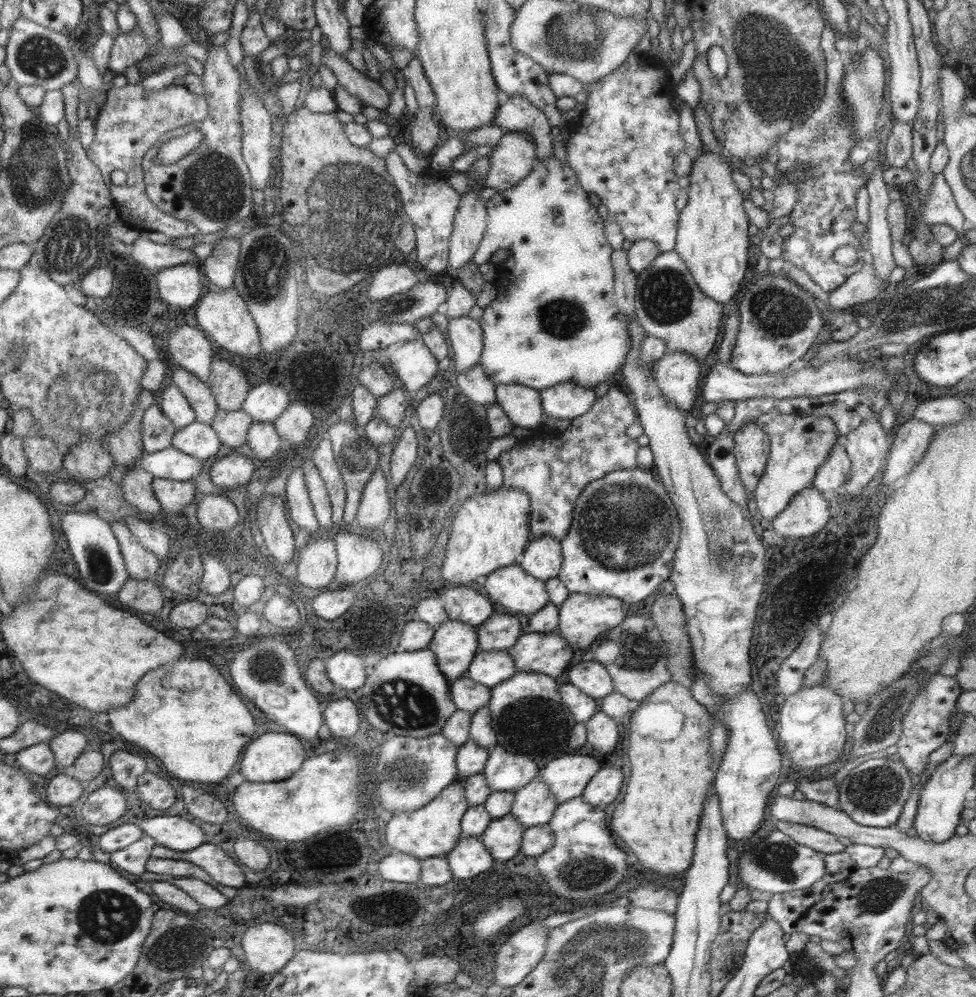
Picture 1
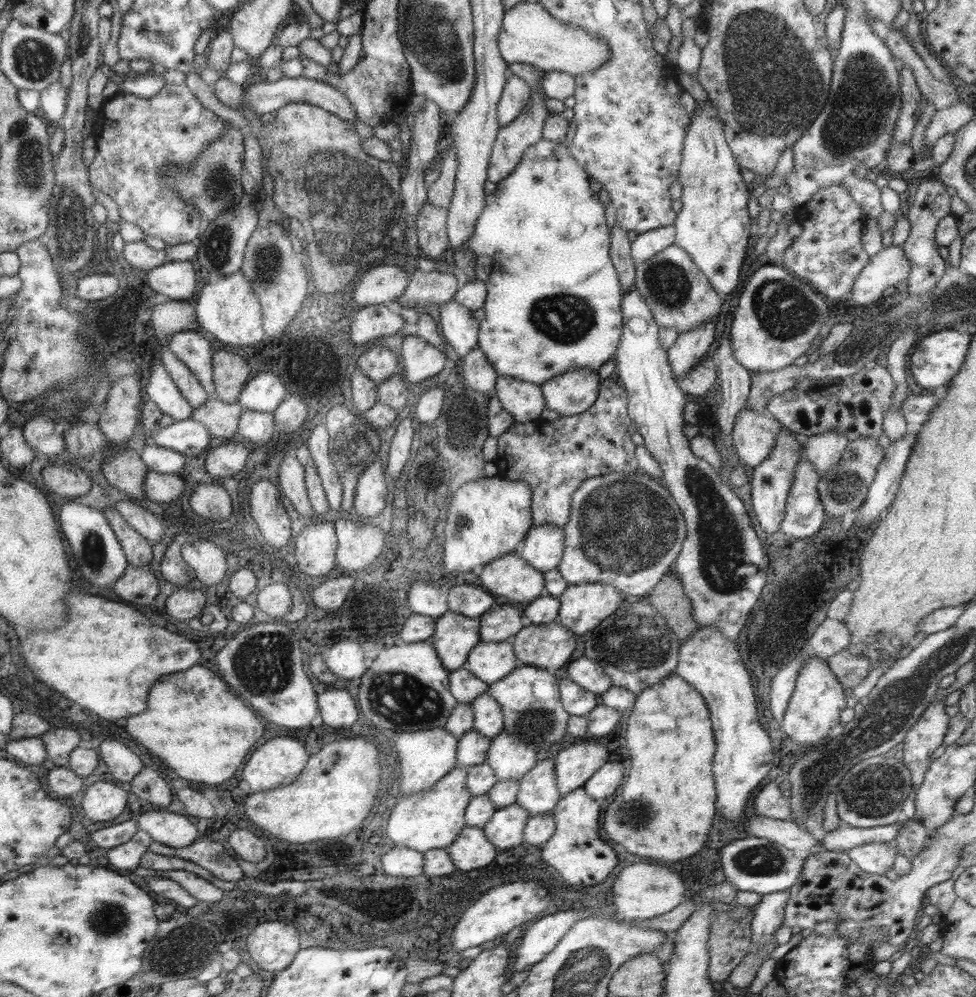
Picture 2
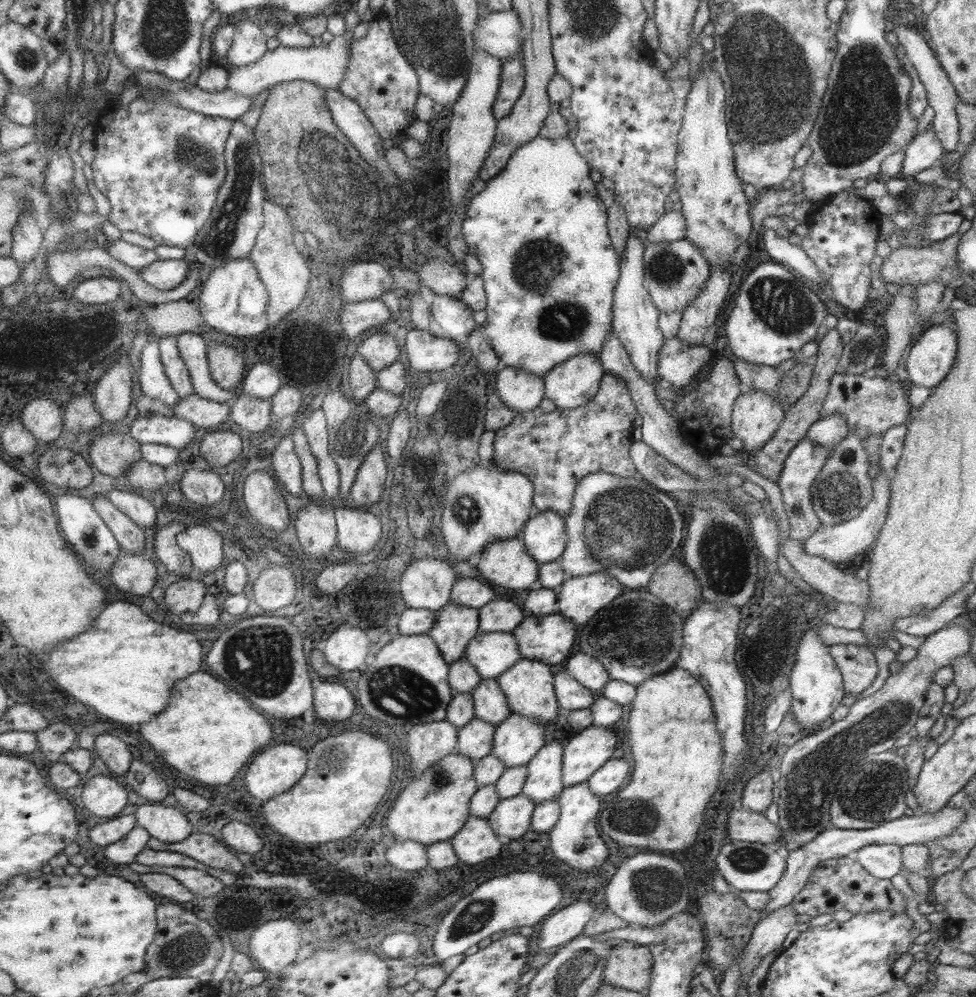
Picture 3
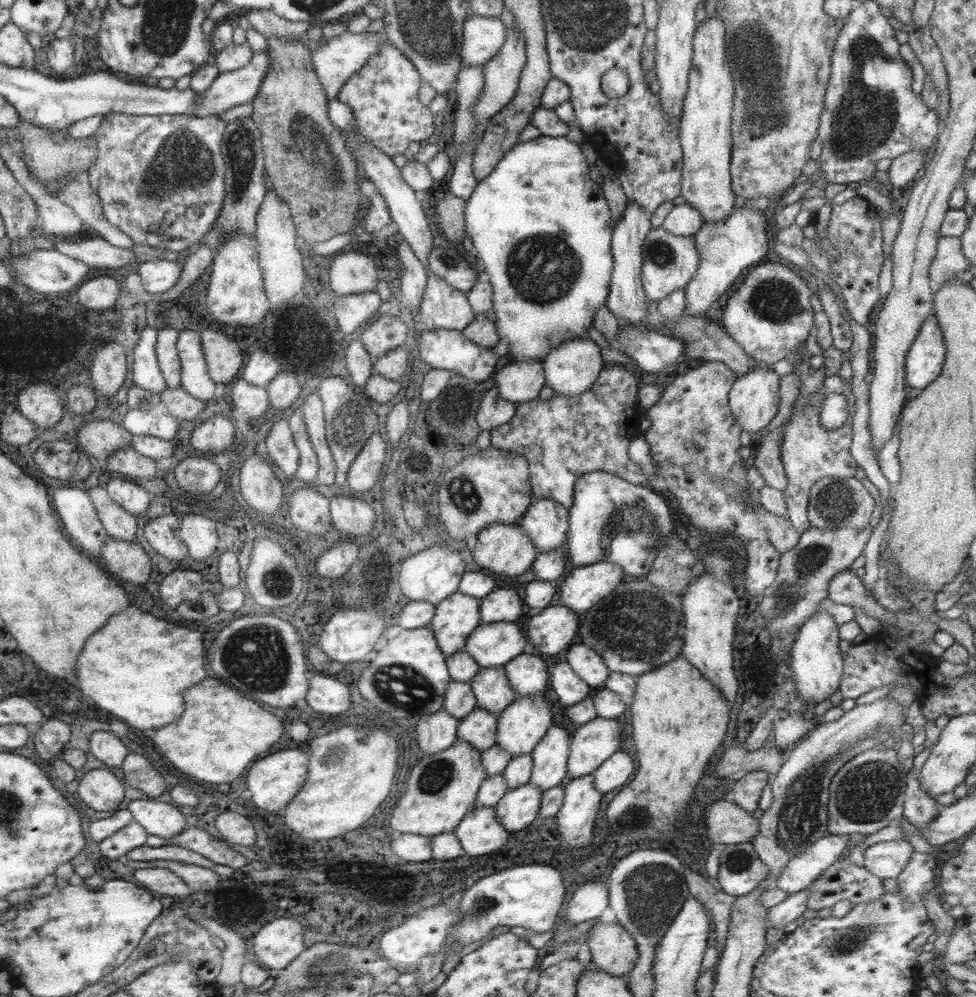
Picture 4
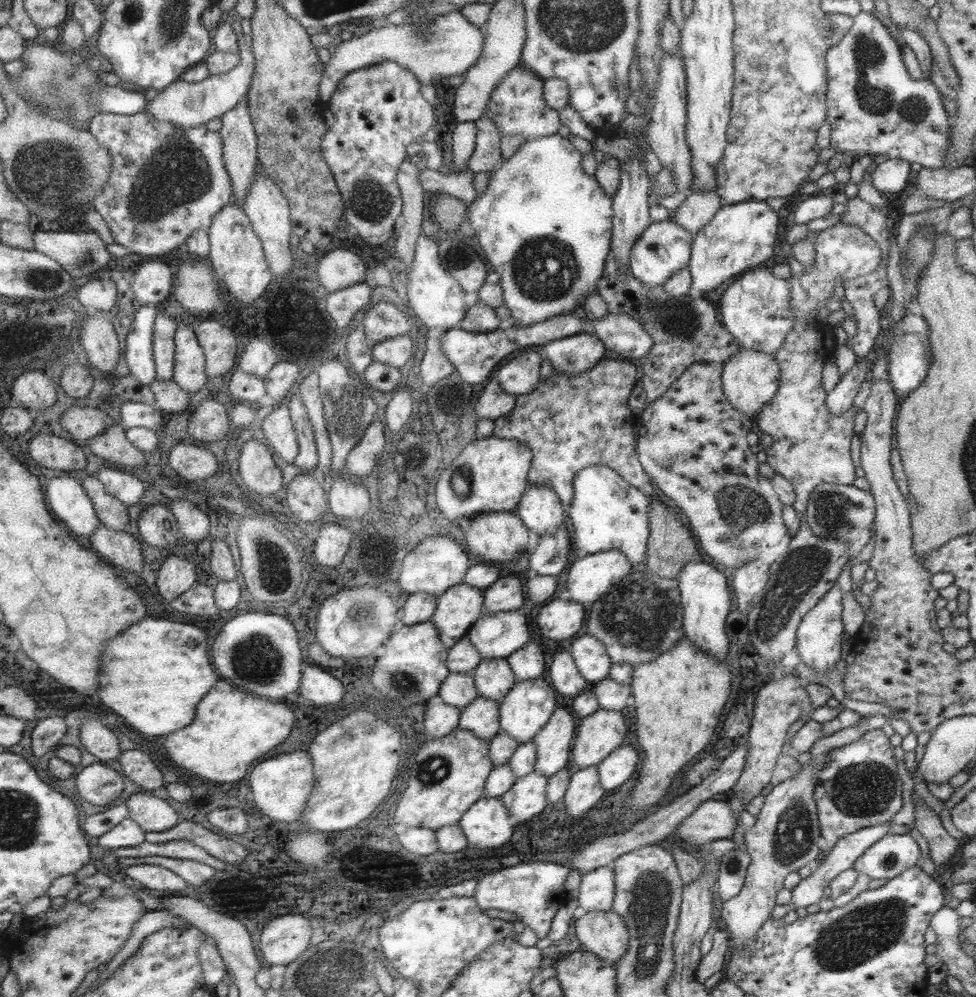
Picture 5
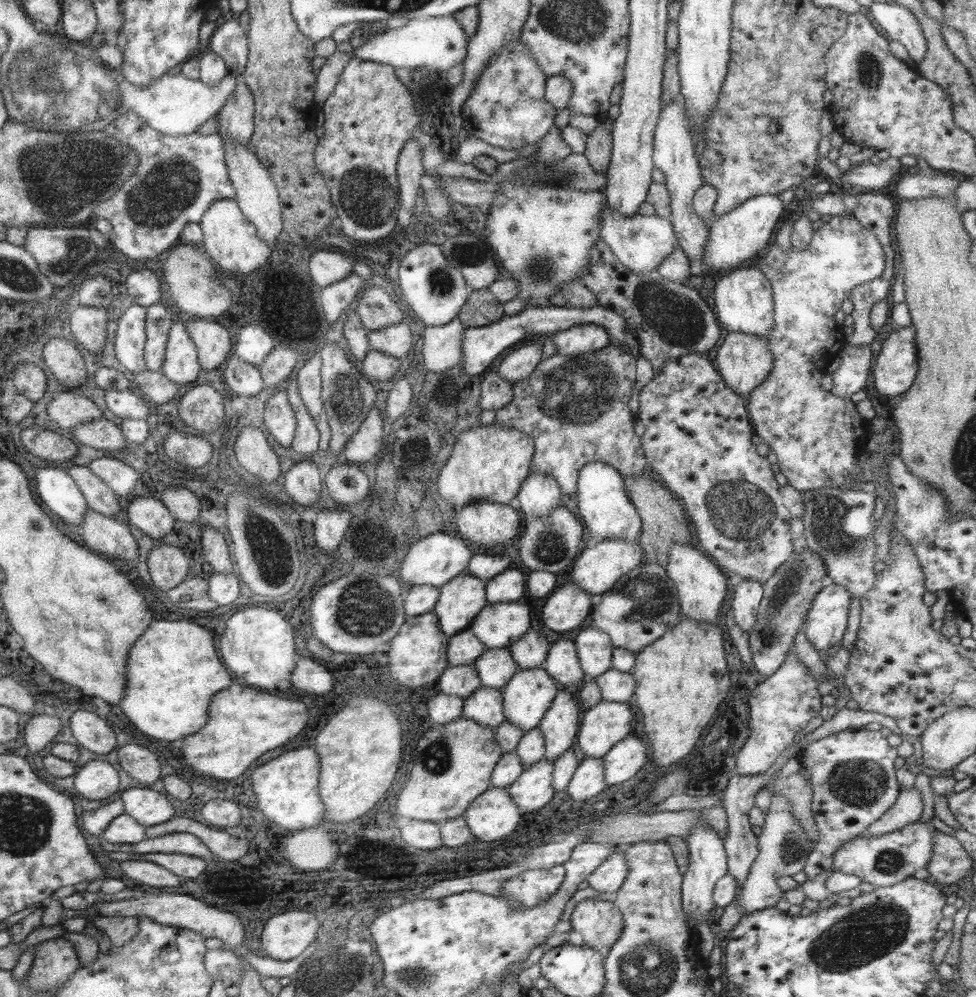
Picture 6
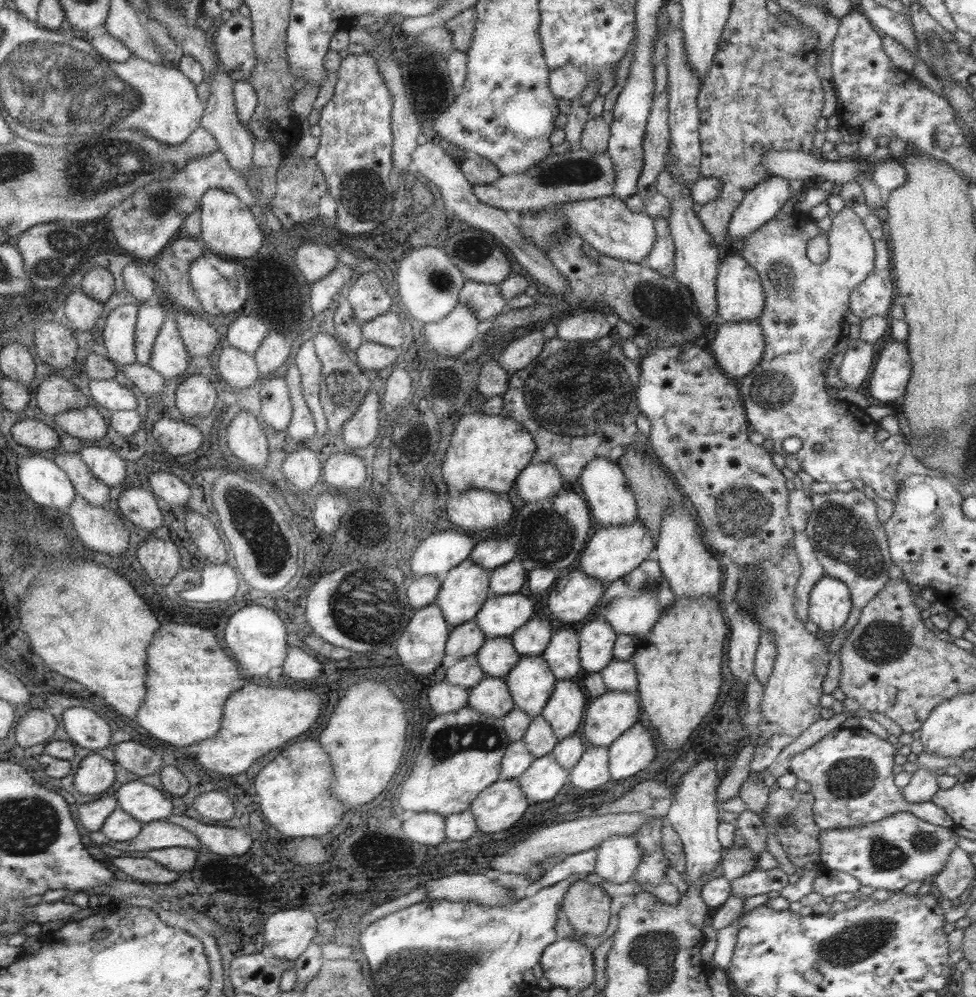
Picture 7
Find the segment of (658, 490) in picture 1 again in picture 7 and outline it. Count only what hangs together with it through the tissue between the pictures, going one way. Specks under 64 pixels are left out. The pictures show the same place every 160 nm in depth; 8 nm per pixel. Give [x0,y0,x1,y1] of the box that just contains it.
[578,457,637,527]

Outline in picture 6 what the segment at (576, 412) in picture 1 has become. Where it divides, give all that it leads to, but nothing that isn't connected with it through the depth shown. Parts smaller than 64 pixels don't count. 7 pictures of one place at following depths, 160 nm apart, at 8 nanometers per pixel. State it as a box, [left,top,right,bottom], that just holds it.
[551,323,609,357]

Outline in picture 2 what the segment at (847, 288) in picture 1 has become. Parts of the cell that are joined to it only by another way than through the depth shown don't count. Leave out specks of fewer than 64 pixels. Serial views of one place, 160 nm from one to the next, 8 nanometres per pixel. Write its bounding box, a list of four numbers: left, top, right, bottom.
[847,245,909,306]

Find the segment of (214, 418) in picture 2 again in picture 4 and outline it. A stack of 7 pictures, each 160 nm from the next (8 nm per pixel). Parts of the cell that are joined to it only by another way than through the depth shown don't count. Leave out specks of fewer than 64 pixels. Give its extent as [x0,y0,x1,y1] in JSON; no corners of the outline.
[158,387,205,421]

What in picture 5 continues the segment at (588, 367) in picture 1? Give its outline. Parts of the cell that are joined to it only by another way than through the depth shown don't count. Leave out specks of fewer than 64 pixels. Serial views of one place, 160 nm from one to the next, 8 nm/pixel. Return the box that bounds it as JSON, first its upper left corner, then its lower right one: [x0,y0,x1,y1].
[469,134,612,326]

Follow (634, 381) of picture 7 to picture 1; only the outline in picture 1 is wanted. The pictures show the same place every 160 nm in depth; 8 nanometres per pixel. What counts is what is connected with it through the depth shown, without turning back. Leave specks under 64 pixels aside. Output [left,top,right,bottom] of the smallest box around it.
[496,388,640,540]

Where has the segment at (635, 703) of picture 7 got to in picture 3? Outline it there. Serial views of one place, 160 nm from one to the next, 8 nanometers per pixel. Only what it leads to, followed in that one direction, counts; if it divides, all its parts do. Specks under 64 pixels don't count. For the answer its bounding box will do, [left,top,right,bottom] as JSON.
[562,724,616,785]

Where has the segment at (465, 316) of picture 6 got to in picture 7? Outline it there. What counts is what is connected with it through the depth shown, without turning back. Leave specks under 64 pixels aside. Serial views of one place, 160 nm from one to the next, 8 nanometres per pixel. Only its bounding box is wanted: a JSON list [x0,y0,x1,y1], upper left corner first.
[458,279,507,326]

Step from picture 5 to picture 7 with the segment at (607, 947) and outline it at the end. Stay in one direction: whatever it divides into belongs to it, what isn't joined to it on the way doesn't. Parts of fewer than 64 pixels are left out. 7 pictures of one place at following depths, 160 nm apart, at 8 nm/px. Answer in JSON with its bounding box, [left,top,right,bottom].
[561,880,610,936]

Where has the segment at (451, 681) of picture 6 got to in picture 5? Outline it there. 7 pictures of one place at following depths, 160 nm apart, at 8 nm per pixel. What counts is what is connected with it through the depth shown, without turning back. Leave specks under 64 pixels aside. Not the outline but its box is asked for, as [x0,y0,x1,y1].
[438,673,478,710]

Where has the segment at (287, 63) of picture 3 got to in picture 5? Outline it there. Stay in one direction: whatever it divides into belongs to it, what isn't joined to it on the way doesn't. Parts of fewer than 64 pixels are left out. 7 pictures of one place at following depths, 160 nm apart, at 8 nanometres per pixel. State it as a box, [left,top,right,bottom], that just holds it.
[144,11,484,129]

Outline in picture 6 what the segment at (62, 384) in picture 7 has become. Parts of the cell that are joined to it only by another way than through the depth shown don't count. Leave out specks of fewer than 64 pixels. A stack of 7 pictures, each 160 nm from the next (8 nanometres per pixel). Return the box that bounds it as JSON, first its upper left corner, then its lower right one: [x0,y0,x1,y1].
[46,391,101,429]

